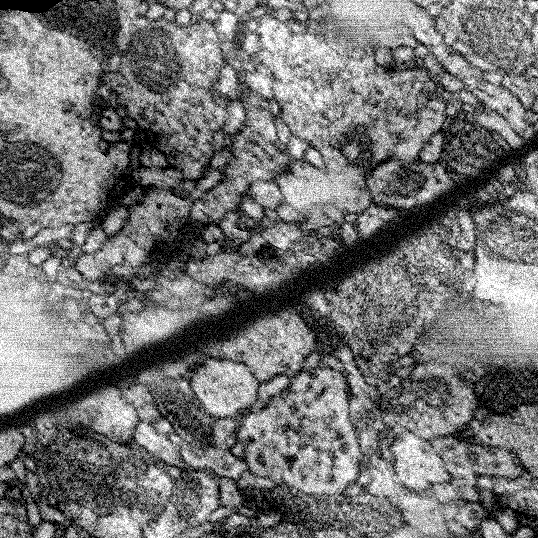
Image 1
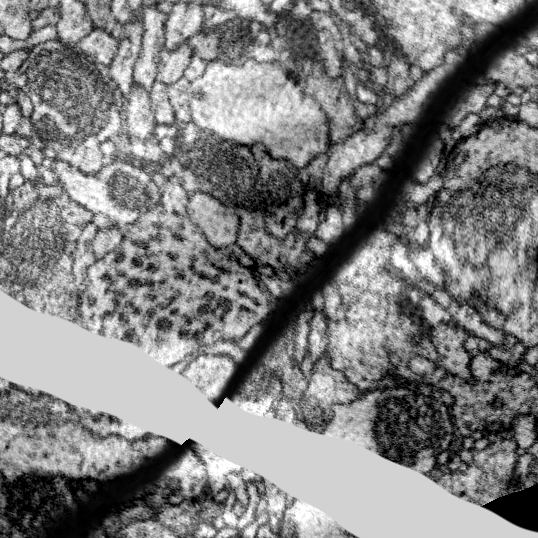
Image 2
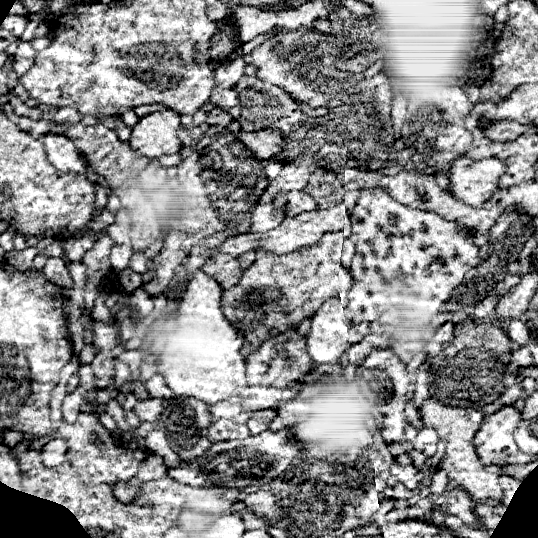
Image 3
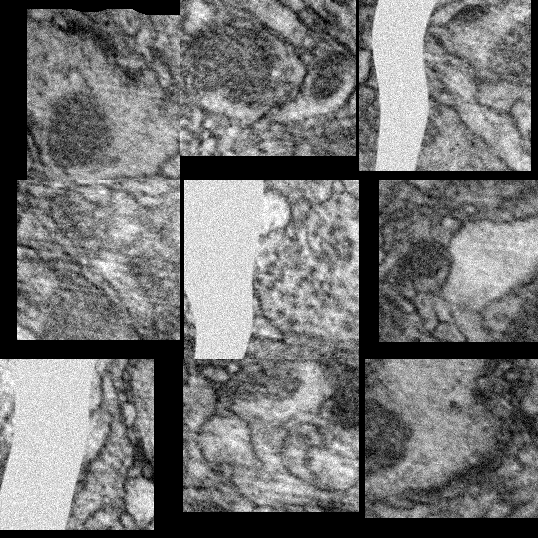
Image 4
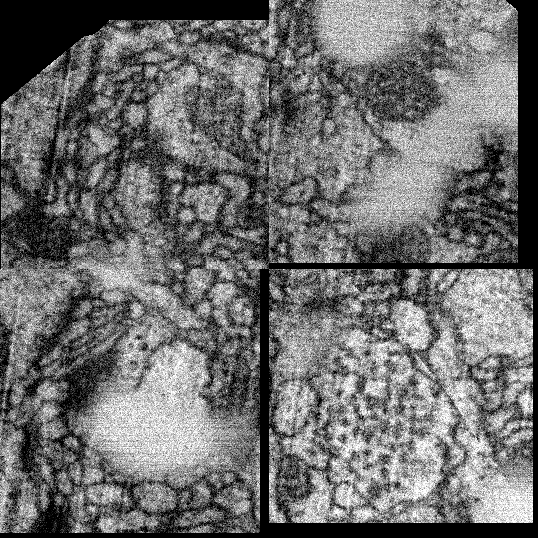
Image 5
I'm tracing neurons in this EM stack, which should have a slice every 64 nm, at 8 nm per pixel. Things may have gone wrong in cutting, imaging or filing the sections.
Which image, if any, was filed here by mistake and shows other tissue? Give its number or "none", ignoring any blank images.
none

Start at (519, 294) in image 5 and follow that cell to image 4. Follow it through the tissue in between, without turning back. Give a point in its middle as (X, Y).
(268, 484)

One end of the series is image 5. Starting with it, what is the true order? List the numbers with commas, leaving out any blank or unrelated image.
5, 2, 4, 3, 1

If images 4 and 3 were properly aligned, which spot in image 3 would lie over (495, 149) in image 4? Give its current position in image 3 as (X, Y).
(311, 239)

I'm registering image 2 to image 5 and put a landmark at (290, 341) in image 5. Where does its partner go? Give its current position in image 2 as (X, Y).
(278, 248)

